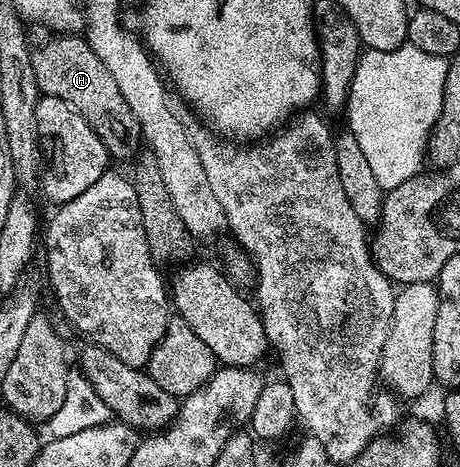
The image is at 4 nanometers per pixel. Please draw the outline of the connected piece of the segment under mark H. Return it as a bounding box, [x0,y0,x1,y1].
[32,33,141,160]

